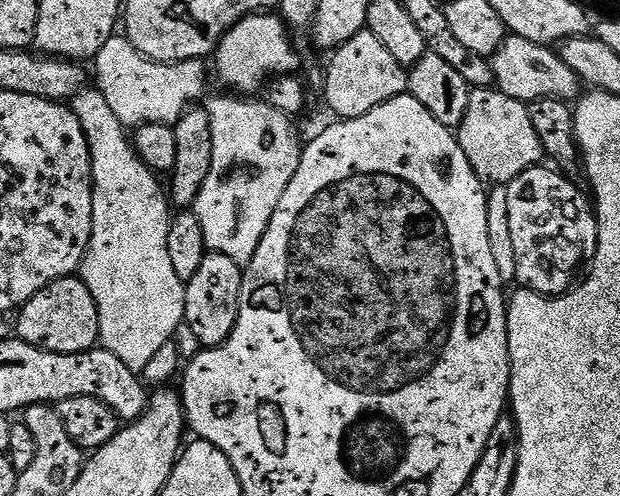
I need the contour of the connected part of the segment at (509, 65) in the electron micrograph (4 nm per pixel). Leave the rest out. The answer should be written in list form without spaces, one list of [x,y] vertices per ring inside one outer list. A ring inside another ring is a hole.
[[[508,36],[495,56],[490,58],[495,85],[505,95],[524,103],[556,97],[558,101],[574,102],[581,93],[581,82],[577,74],[565,67],[554,48],[538,45],[524,37]]]

